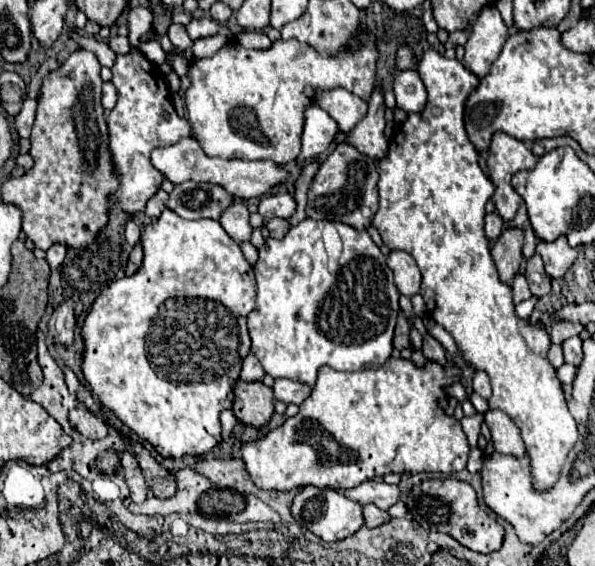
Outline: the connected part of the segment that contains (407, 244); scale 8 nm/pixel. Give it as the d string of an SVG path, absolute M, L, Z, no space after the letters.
M434 49L424 53L418 63L418 73L428 89L428 103L422 113L408 115L390 141L388 155L378 161L380 201L372 225L378 229L388 249L408 251L416 259L422 273L420 295L424 297L432 319L454 337L458 351L468 365L488 373L494 391L488 409L500 409L516 423L532 463L532 487L538 493L548 491L558 481L566 455L578 441L578 429L566 407L556 369L548 361L548 349L552 345L550 333L540 323L530 323L514 313L512 287L498 279L490 243L484 235L484 207L496 187L480 169L478 153L464 127L464 101L478 87L480 79L458 59L446 59Z

